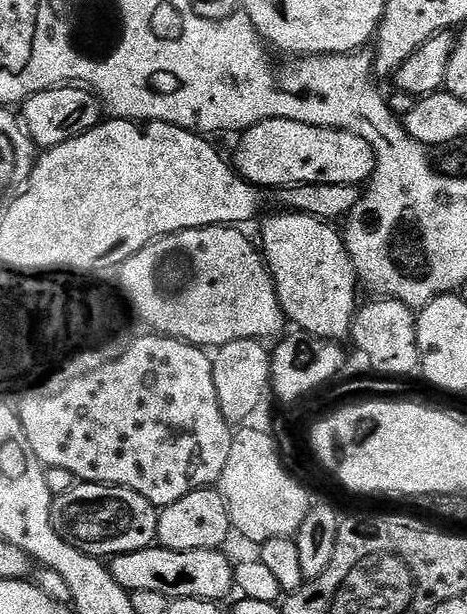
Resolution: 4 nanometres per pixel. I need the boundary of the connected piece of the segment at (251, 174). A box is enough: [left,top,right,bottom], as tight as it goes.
[235,120,377,188]

